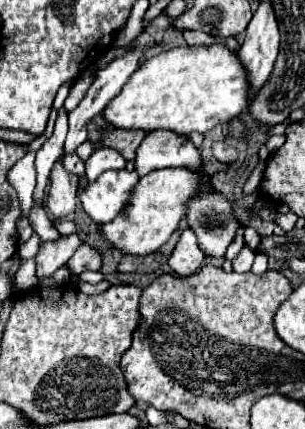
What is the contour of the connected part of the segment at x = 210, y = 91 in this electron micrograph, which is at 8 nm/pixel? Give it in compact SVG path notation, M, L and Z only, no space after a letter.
M222 44L178 46L148 58L126 82L126 88L106 106L104 116L124 130L172 130L178 134L208 132L248 108L250 80L236 50Z

